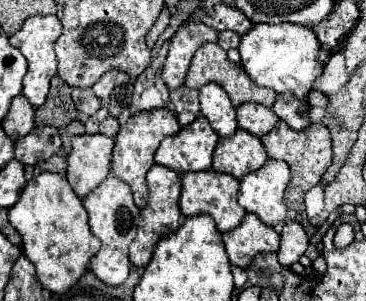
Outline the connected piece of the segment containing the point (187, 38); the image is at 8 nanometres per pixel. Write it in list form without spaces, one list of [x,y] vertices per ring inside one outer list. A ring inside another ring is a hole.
[[[186,21],[180,25],[180,29],[170,41],[170,51],[162,69],[162,79],[168,85],[168,89],[178,89],[184,83],[190,59],[194,57],[196,49],[202,43],[214,43],[216,39],[218,33],[200,21]]]

